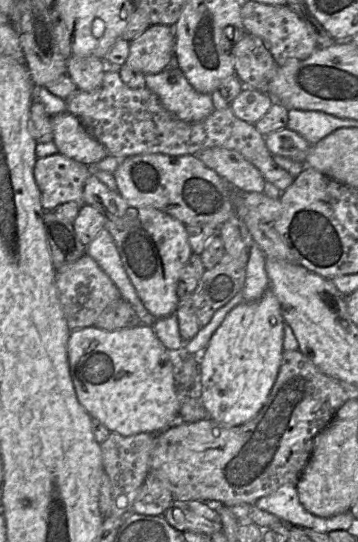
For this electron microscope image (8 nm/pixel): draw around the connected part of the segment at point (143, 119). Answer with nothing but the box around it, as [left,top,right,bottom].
[67,70,295,191]

